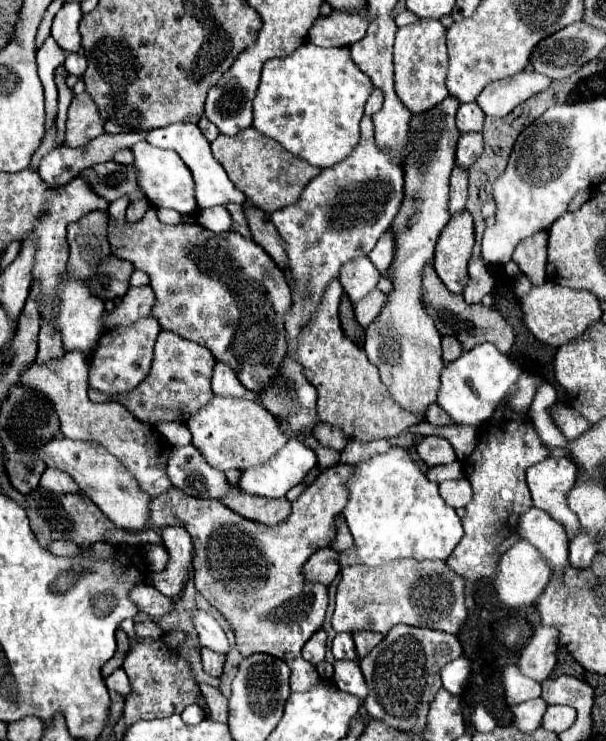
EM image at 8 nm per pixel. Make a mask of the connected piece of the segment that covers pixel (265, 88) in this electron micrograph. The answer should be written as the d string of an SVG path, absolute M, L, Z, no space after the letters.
M308 42L290 56L274 58L264 66L254 98L254 128L312 166L334 166L360 140L360 118L370 90L372 80L350 60L346 46L320 48Z

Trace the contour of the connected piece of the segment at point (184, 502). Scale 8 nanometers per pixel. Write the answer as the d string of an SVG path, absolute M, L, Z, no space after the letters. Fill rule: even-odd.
M346 464L324 470L294 502L286 520L266 526L246 520L226 508L220 500L200 500L186 496L178 488L156 496L150 502L150 524L154 528L184 526L198 550L194 564L196 590L230 622L240 654L272 654L290 664L290 688L306 690L320 680L316 668L302 658L304 644L322 628L328 608L328 588L306 580L302 568L306 560L336 538L334 516L346 506L344 482L352 468Z

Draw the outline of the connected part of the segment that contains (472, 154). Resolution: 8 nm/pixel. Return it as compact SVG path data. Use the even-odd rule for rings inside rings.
M480 132L462 134L456 148L456 164L462 168L470 168L480 154L482 154L482 134Z

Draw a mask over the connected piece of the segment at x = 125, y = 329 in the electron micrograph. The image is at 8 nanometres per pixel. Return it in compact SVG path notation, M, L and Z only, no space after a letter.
M152 316L140 318L130 326L120 326L104 332L98 342L98 348L90 358L90 388L100 390L104 394L120 394L134 390L150 372L152 350L158 334L160 326Z

